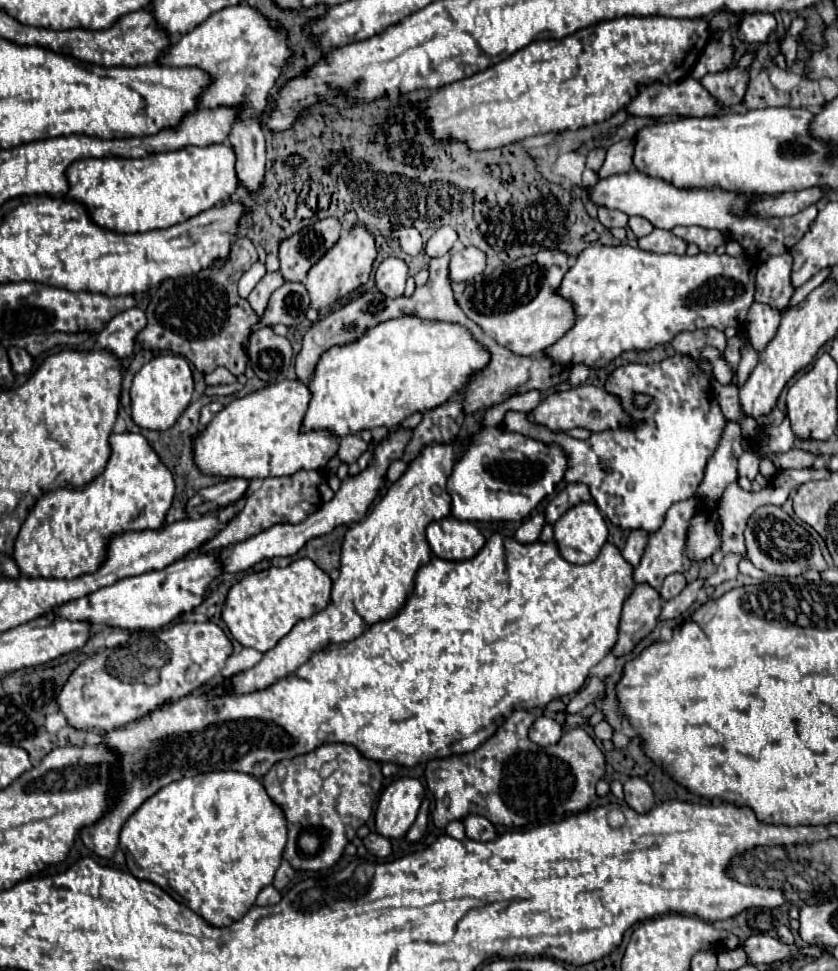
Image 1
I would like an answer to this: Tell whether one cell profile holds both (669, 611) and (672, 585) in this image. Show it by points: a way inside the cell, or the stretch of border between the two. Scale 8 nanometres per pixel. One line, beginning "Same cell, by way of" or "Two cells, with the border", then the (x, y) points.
Two cells, with the border (663, 602), (669, 601), (670, 599), (676, 597), (676, 595), (679, 595), (687, 587), (689, 581)

